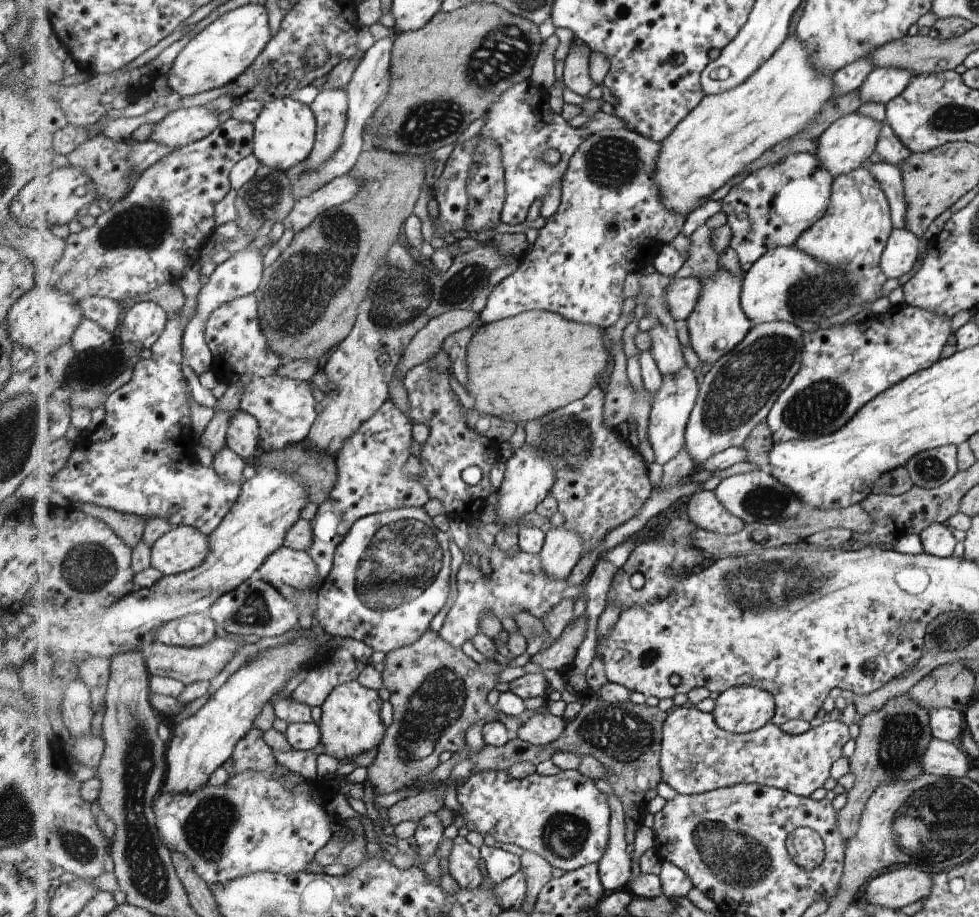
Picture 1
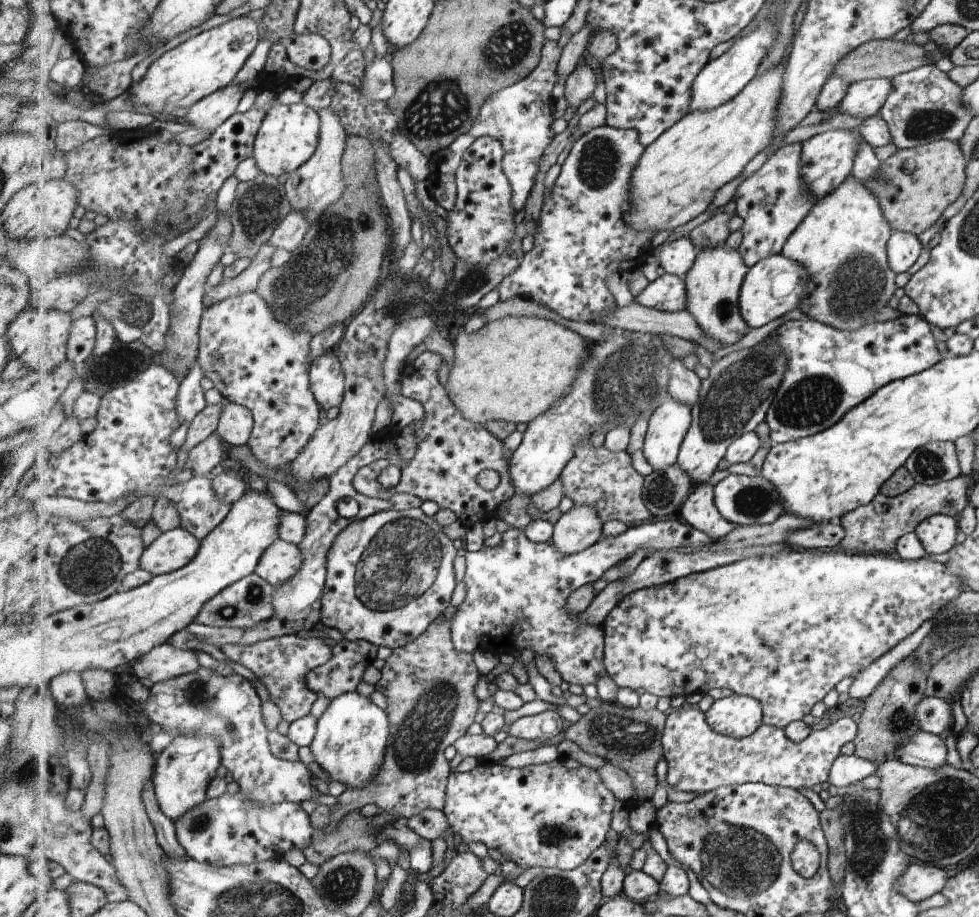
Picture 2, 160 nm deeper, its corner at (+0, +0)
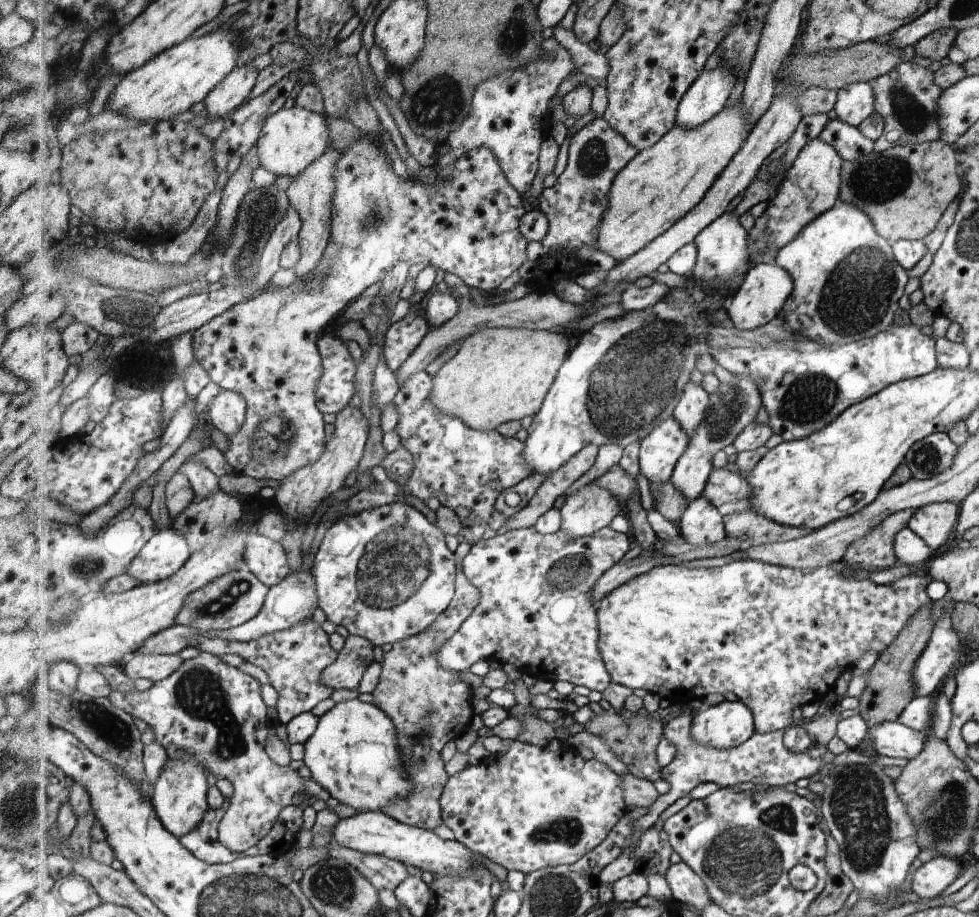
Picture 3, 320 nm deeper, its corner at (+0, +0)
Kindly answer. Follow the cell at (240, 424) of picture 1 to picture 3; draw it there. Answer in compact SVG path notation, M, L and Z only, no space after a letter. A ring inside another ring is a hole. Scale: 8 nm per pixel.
M220 389L209 406L210 422L226 436L235 435L243 427L248 411L245 397L235 391Z

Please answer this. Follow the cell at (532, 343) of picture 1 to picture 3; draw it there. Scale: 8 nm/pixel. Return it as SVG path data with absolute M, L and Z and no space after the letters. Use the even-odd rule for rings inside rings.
M497 327L480 330L467 337L461 349L434 376L432 403L439 412L459 417L471 428L495 431L509 421L520 421L525 416L539 414L546 396L556 382L560 368L571 354L569 340L559 332L526 329L525 327Z

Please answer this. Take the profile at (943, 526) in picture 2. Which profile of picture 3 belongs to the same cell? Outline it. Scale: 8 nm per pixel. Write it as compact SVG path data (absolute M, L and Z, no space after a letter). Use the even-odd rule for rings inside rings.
M949 501L916 507L910 512L906 527L935 552L939 547L945 546L947 538L951 536L953 524L957 520L957 507Z

